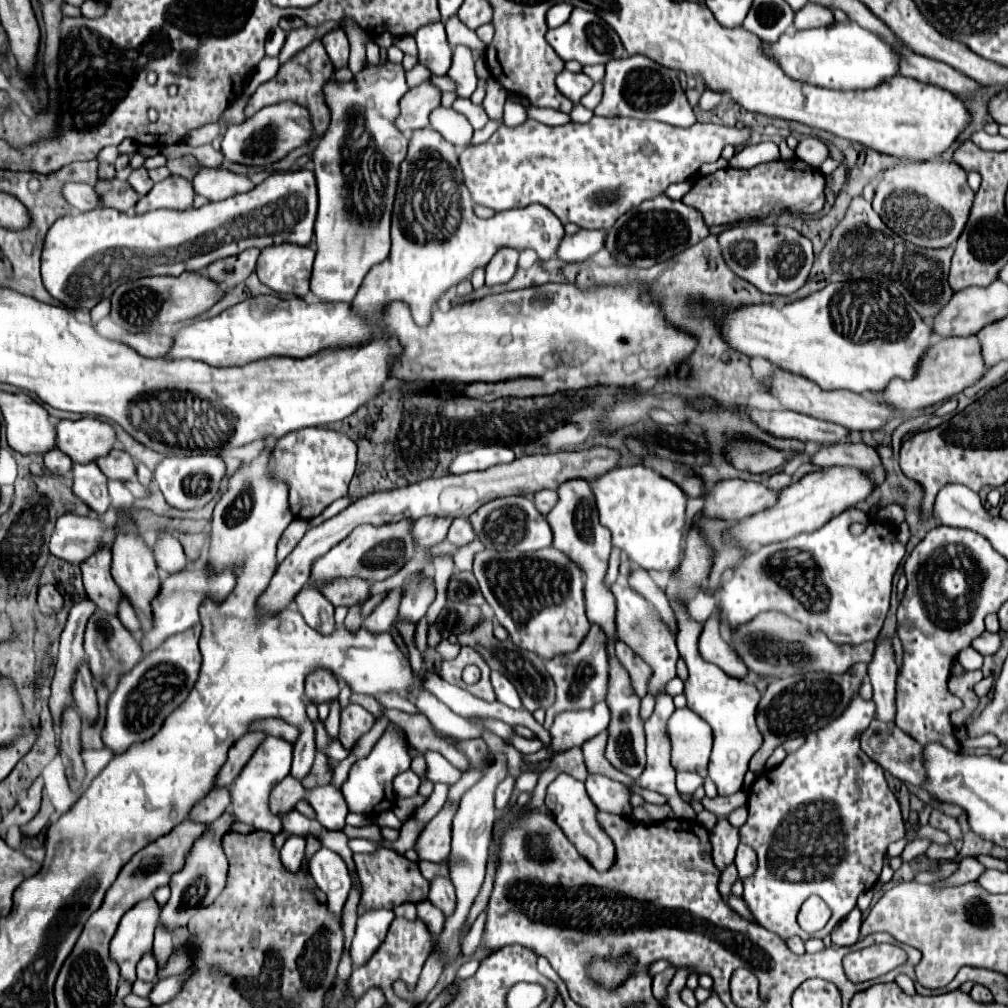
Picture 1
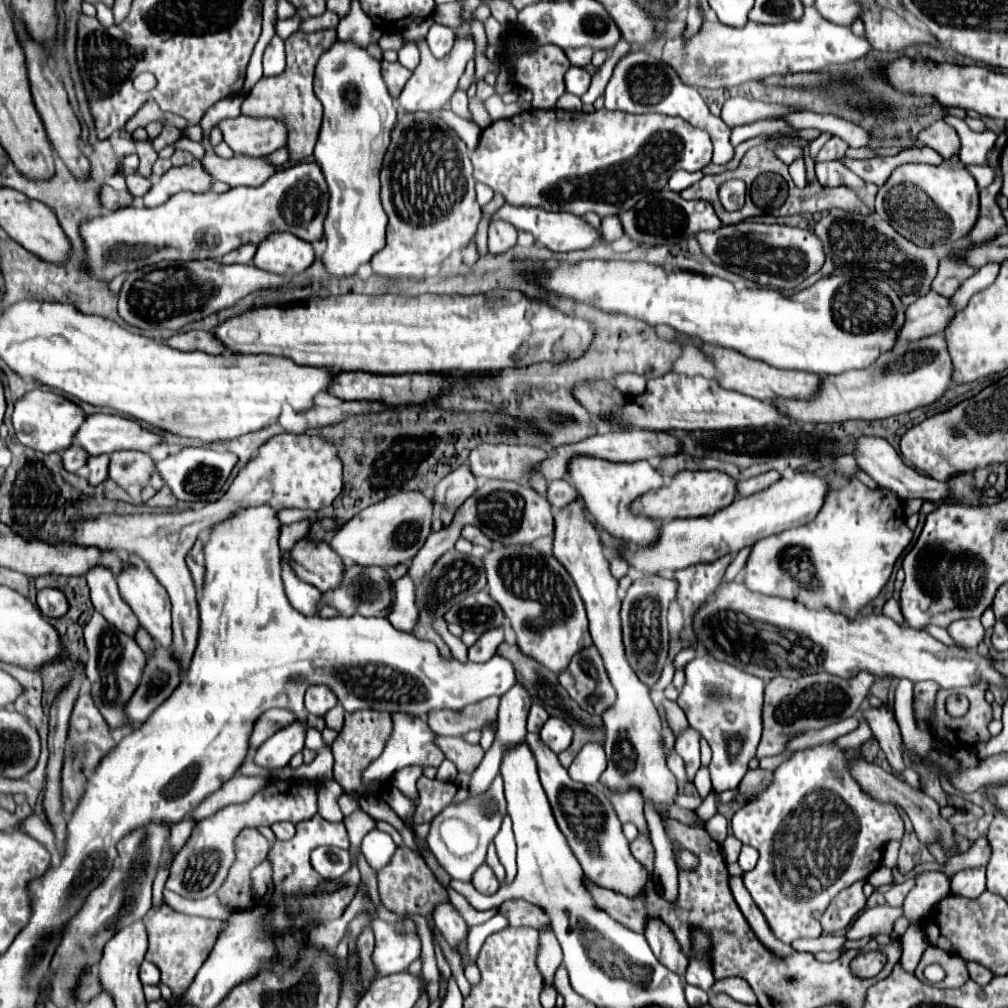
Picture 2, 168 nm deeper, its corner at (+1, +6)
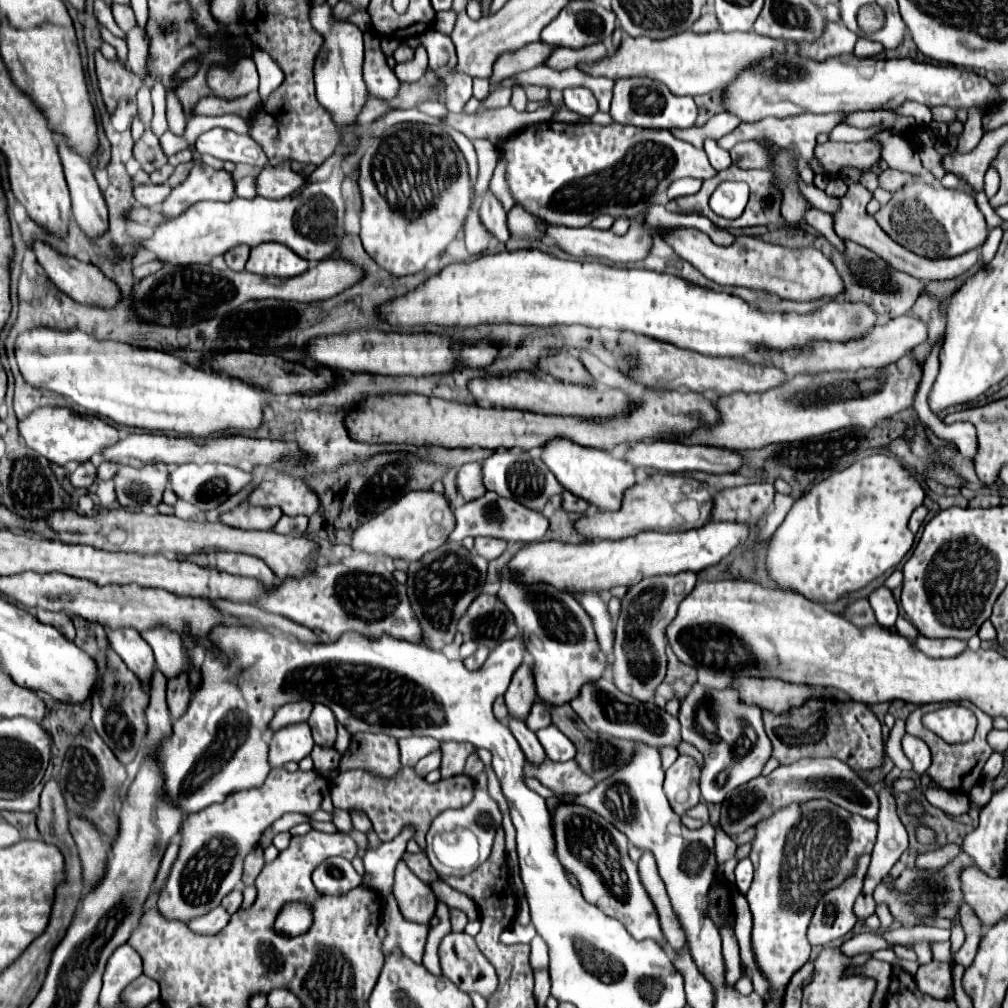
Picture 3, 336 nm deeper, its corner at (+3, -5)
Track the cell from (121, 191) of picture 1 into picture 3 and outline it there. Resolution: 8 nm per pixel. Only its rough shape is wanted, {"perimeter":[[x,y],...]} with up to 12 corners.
{"perimeter":[[136,185],[134,197],[142,207],[160,207],[170,195],[166,185]]}

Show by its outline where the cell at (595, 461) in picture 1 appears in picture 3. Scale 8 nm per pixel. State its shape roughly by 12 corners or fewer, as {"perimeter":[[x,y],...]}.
{"perimeter":[[634,443],[624,459],[666,473],[736,473],[730,449]]}

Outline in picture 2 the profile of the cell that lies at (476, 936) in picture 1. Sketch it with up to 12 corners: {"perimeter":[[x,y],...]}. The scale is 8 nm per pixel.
{"perimeter":[[482,864],[474,872],[472,886],[480,894],[494,894],[498,880],[494,872]]}

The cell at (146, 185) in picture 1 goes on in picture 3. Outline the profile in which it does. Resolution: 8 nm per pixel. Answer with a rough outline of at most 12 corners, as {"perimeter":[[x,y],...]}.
{"perimeter":[[150,127],[134,143],[134,157],[146,173],[168,163]]}

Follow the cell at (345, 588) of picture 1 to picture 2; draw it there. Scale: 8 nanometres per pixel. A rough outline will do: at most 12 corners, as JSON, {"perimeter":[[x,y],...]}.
{"perimeter":[[300,540],[292,568],[320,592],[336,590],[344,562],[328,544]]}

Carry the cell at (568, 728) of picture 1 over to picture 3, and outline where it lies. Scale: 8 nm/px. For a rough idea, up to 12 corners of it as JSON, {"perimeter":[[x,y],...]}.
{"perimeter":[[556,725],[536,731],[552,761],[570,761],[576,747]]}

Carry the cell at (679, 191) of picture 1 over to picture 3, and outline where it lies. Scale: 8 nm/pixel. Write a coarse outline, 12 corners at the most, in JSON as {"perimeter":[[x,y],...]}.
{"perimeter":[[684,177],[668,187],[668,199],[694,195],[700,179]]}

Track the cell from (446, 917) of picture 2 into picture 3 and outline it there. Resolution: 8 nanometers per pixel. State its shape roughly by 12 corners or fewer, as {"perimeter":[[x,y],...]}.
{"perimeter":[[466,933],[440,943],[442,975],[490,999],[494,965]]}

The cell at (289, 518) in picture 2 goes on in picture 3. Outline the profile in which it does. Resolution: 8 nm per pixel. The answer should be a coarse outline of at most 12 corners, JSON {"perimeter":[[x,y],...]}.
{"perimeter":[[236,505],[220,519],[230,527],[270,531],[280,507]]}

